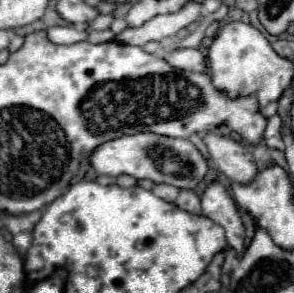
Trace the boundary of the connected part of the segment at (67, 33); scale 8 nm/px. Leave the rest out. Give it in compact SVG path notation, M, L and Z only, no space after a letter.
M64 25L64 27L50 27L46 29L46 39L56 45L74 45L88 39L84 27L78 25Z

